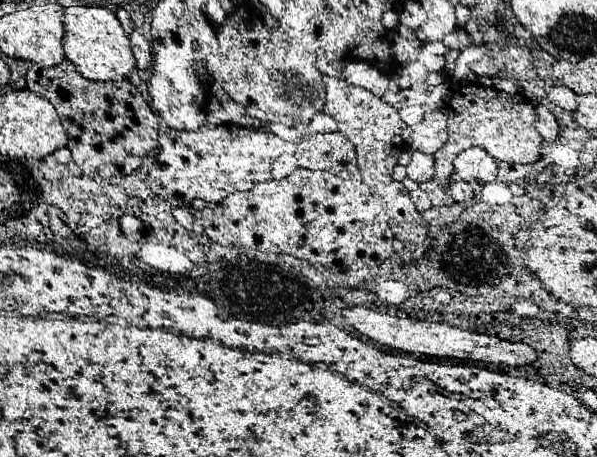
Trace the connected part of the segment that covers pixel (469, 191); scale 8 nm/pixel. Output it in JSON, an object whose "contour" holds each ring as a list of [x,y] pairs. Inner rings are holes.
{"contour":[[[456,180],[456,182],[452,182],[450,186],[448,186],[448,192],[450,192],[450,196],[452,196],[452,200],[470,200],[472,196],[474,196],[474,188],[468,184],[468,182],[464,182],[464,180]]]}

